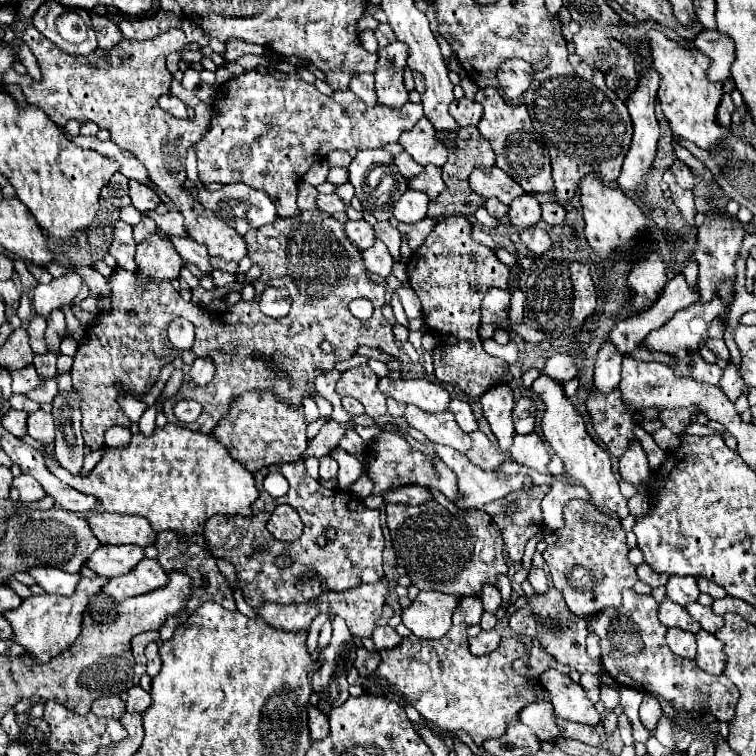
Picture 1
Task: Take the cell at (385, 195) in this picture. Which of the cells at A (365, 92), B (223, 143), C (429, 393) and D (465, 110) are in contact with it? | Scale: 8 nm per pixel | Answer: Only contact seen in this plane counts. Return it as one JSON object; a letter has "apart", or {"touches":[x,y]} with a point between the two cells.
{"A":"apart","B":{"touches":[371,148]},"C":"apart","D":"apart"}

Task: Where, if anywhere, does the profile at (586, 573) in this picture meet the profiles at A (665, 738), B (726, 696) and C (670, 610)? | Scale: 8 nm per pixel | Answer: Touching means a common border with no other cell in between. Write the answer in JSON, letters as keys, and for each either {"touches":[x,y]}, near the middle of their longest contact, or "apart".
{"A":"apart","B":{"touches":[612,607]},"C":"apart"}

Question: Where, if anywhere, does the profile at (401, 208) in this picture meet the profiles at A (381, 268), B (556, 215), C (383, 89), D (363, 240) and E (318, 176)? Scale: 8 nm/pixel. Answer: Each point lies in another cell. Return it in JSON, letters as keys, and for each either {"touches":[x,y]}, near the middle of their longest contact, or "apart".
{"A":"apart","B":"apart","C":"apart","D":"apart","E":"apart"}

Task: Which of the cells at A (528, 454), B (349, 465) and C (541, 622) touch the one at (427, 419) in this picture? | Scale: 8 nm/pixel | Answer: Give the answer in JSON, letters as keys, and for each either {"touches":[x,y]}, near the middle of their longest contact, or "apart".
{"A":"apart","B":"apart","C":"apart"}

